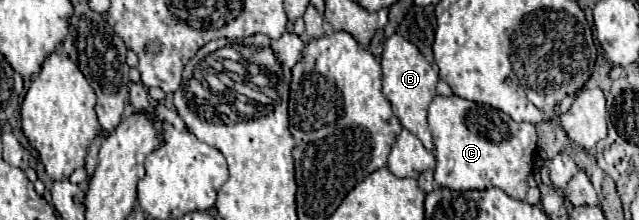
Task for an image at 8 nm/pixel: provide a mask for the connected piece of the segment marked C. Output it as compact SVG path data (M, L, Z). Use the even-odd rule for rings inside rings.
M436 95L428 107L428 123L436 145L434 179L440 187L456 191L500 187L512 199L526 197L526 177L532 173L538 141L532 123L516 123L508 115L504 119L502 111L458 95Z

